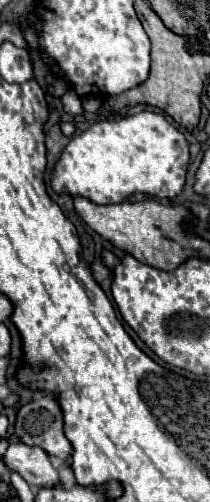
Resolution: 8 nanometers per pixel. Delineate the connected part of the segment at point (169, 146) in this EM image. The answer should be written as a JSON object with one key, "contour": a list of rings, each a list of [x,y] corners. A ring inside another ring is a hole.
{"contour":[[[141,111],[117,121],[97,121],[75,135],[63,149],[51,173],[55,193],[85,197],[97,205],[125,201],[133,193],[173,199],[185,185],[189,145],[179,129],[163,115]]]}

